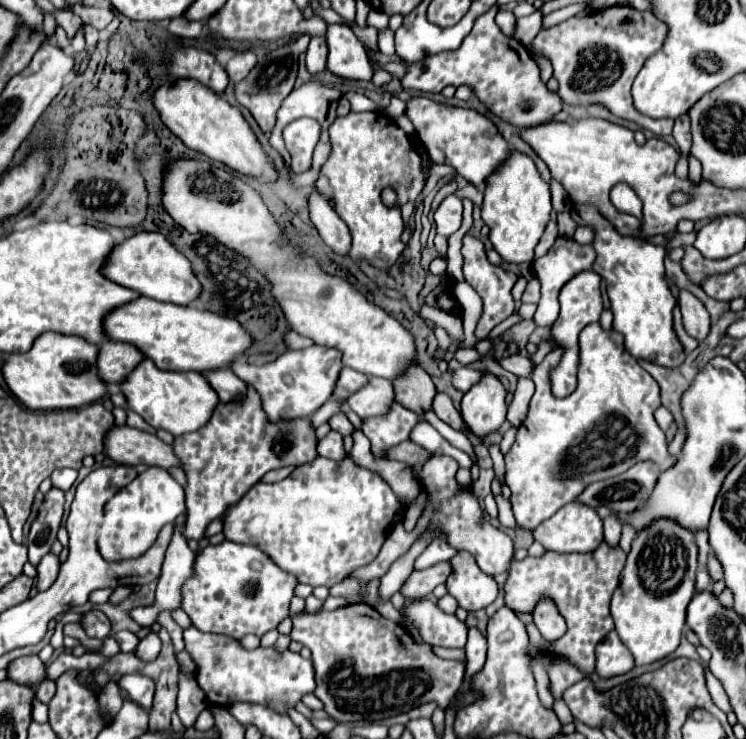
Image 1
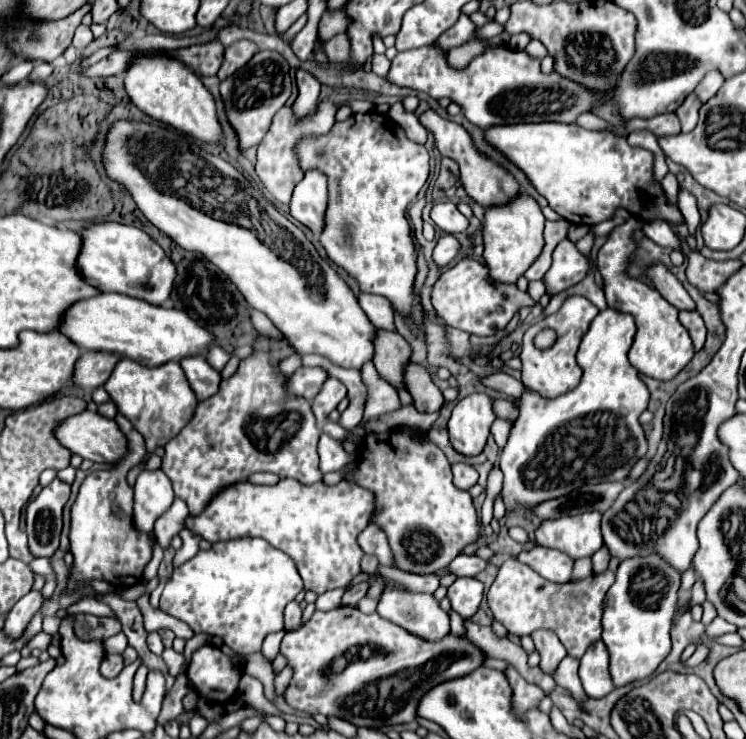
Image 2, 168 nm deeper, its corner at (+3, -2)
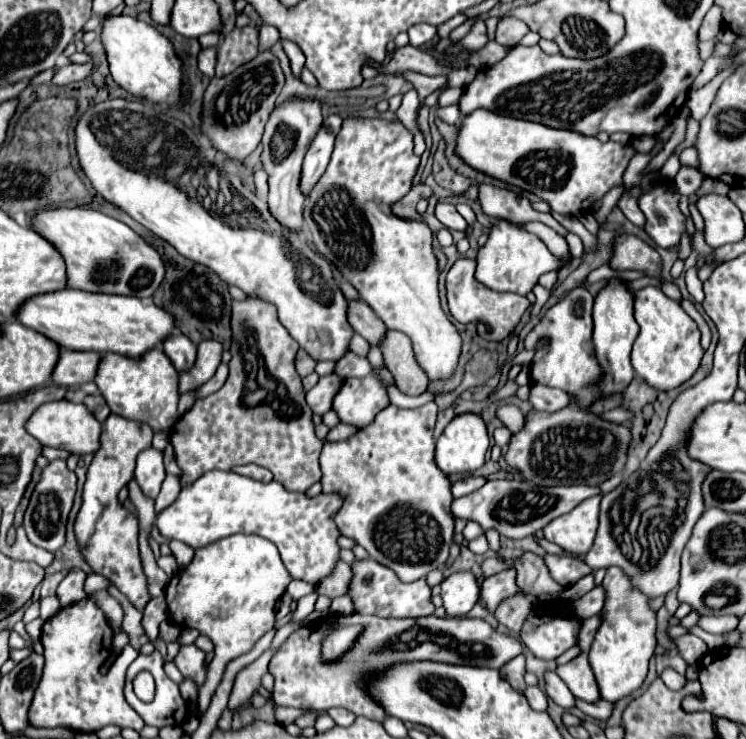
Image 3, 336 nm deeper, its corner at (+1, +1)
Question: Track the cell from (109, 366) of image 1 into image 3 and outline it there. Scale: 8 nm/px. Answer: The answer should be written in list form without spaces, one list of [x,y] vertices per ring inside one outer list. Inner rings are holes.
[[[60,350],[58,362],[52,370],[52,382],[58,386],[66,386],[66,388],[72,384],[86,384],[94,380],[98,362],[100,362],[98,352]]]

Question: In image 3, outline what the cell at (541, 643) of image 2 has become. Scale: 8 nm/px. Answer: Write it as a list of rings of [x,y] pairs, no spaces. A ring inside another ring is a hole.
[[[546,672],[544,694],[548,696],[548,700],[552,700],[554,704],[558,704],[564,710],[572,710],[576,706],[572,692],[568,692],[568,686],[560,680],[560,676],[556,676],[556,672]]]

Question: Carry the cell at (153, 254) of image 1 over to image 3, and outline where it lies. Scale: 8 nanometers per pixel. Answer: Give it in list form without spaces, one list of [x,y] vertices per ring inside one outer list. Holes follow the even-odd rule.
[[[54,208],[38,212],[30,228],[48,240],[64,258],[66,288],[150,298],[164,278],[160,254],[144,244],[132,228],[90,208]]]

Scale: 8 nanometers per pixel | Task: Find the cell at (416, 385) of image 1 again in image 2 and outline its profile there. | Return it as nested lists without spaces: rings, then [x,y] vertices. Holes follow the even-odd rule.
[[[378,329],[374,343],[376,343],[376,355],[372,361],[380,377],[386,383],[390,383],[394,389],[406,389],[404,377],[412,357],[412,349],[408,341],[398,333]]]

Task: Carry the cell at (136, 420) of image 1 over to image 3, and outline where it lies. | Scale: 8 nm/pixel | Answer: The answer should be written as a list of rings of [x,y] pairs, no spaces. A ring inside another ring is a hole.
[[[118,414],[108,416],[108,420],[102,424],[100,448],[94,452],[94,460],[88,466],[84,494],[82,494],[82,508],[74,524],[78,544],[88,564],[94,568],[96,574],[108,578],[132,602],[136,610],[144,610],[144,606],[152,596],[148,592],[148,582],[138,550],[138,520],[118,502],[118,492],[134,476],[136,456],[138,452],[152,446],[152,436],[154,430],[148,424],[128,420]]]

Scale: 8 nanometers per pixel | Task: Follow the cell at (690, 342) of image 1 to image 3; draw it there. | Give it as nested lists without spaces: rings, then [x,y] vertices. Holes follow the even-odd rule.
[[[682,300],[682,308],[684,308],[686,314],[698,324],[698,328],[700,328],[700,332],[702,332],[702,348],[706,350],[706,348],[710,346],[710,328],[708,328],[706,320],[700,316],[700,312],[694,308],[694,304],[692,304],[690,300]]]

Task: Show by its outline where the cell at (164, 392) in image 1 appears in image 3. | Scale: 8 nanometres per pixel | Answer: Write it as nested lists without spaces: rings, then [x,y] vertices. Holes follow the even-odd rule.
[[[160,346],[144,352],[144,356],[138,356],[136,360],[128,360],[128,356],[102,354],[94,384],[114,414],[146,422],[154,432],[168,430],[178,420],[178,370],[172,366],[168,356],[164,356]]]

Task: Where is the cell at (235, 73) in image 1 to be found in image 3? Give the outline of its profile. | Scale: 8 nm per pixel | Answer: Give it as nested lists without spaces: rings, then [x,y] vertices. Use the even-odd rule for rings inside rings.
[[[258,26],[234,28],[224,36],[216,52],[216,76],[228,76],[232,70],[258,54]]]

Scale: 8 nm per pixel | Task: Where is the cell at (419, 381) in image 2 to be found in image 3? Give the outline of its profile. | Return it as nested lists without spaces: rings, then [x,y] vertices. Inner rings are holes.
[[[388,330],[386,336],[380,340],[380,350],[384,356],[384,364],[392,372],[400,392],[408,396],[418,396],[426,392],[428,378],[414,360],[412,342],[408,340],[408,336],[396,330]]]

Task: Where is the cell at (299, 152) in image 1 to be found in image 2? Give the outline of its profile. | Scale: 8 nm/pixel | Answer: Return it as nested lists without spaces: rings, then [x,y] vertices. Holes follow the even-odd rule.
[[[376,111],[356,113],[342,123],[334,123],[326,135],[308,137],[298,145],[296,157],[302,171],[318,169],[328,177],[326,227],[320,235],[328,257],[352,275],[364,293],[384,295],[396,311],[412,315],[412,321],[420,327],[424,313],[420,297],[412,293],[416,253],[406,209],[428,179],[426,147],[408,141],[400,127],[396,129]],[[320,151],[326,151],[326,161],[318,155]]]

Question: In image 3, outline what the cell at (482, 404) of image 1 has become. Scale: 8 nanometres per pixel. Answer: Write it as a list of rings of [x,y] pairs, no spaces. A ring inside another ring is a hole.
[[[456,416],[436,440],[436,466],[446,474],[482,468],[488,452],[488,434],[480,416]]]

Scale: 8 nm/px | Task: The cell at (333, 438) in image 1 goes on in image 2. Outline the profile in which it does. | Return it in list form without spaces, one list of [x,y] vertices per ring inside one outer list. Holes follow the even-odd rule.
[[[400,431],[370,433],[360,447],[360,457],[354,459],[342,449],[340,441],[322,433],[318,453],[322,473],[338,471],[352,461],[358,463],[358,469],[346,479],[374,491],[376,513],[372,523],[386,533],[398,569],[422,575],[436,573],[460,555],[464,547],[480,539],[482,527],[472,497],[454,485],[450,461],[434,443],[414,441]]]

